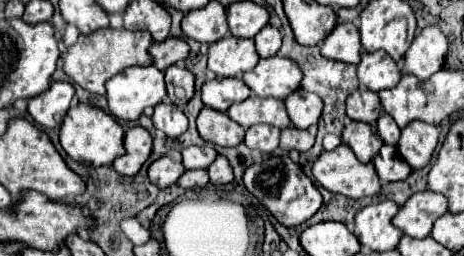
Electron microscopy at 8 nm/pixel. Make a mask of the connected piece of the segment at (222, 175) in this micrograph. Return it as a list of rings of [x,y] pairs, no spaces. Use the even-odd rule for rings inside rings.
[[[219,155],[207,171],[209,171],[209,179],[213,185],[225,185],[233,181],[233,169],[223,155]]]

